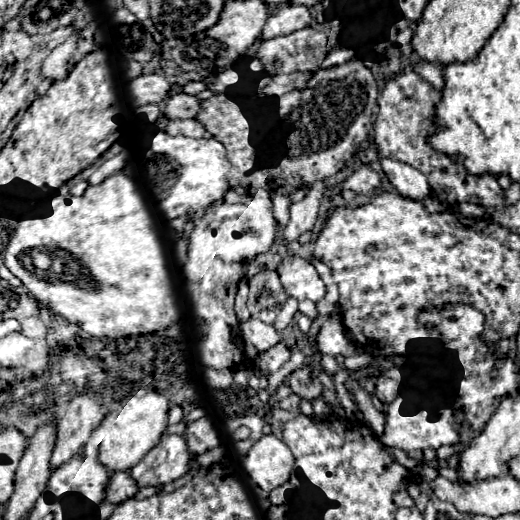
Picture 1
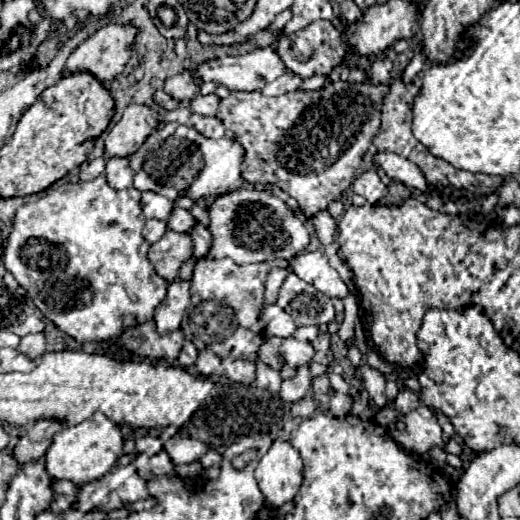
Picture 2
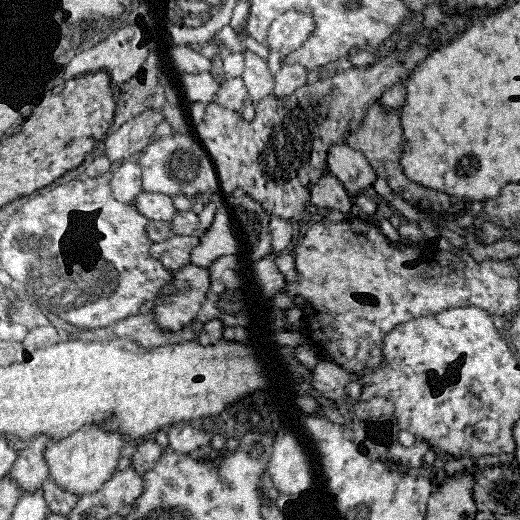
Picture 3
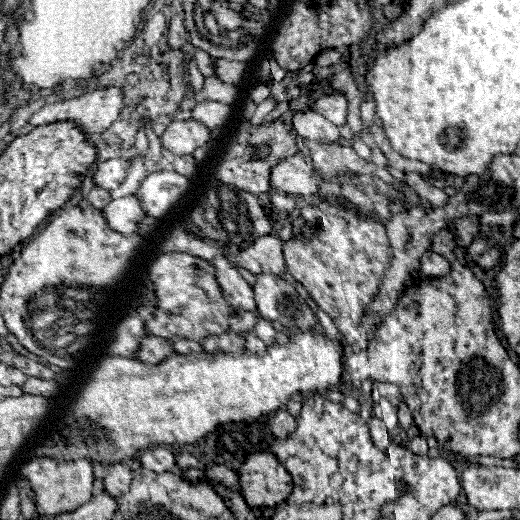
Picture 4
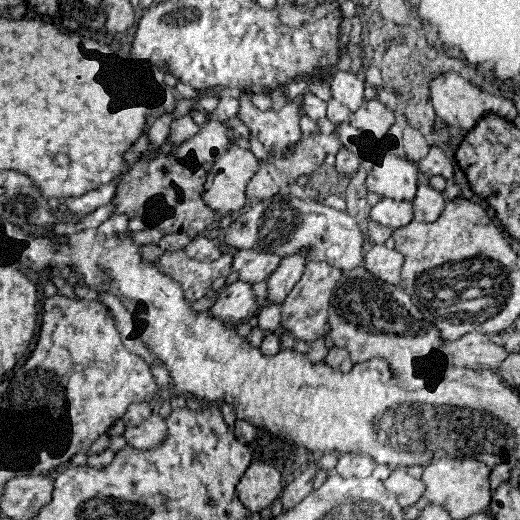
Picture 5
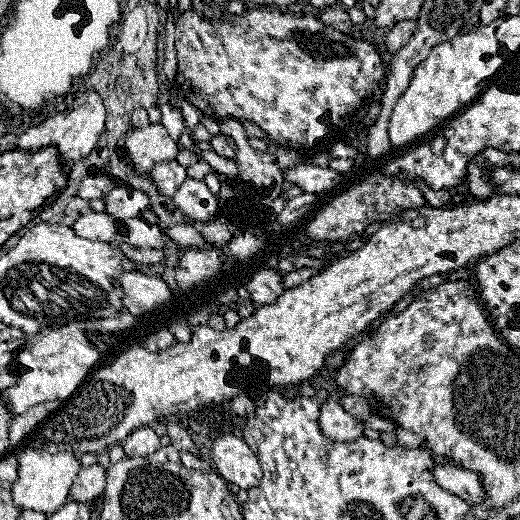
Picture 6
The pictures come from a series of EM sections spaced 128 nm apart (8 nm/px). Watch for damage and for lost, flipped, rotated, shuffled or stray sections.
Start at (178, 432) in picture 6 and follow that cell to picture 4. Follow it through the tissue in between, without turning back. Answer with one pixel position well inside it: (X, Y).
(236, 503)

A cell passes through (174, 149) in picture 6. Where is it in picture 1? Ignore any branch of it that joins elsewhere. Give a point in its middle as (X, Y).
(148, 91)

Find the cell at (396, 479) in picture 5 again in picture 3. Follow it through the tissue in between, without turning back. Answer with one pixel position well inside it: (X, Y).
(147, 453)

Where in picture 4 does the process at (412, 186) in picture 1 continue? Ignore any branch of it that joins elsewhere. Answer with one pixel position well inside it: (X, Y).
(310, 125)

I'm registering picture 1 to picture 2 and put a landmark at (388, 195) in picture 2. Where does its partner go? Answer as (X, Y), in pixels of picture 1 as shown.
(374, 196)

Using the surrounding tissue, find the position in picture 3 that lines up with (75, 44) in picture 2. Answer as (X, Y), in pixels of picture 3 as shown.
(101, 26)

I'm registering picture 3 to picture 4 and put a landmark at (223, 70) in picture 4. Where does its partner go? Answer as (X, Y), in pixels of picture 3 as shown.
(182, 50)

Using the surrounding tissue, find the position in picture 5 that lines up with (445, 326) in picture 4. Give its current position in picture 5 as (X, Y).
(74, 341)

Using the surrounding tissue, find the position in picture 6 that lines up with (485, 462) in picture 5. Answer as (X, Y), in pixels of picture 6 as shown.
(31, 453)

